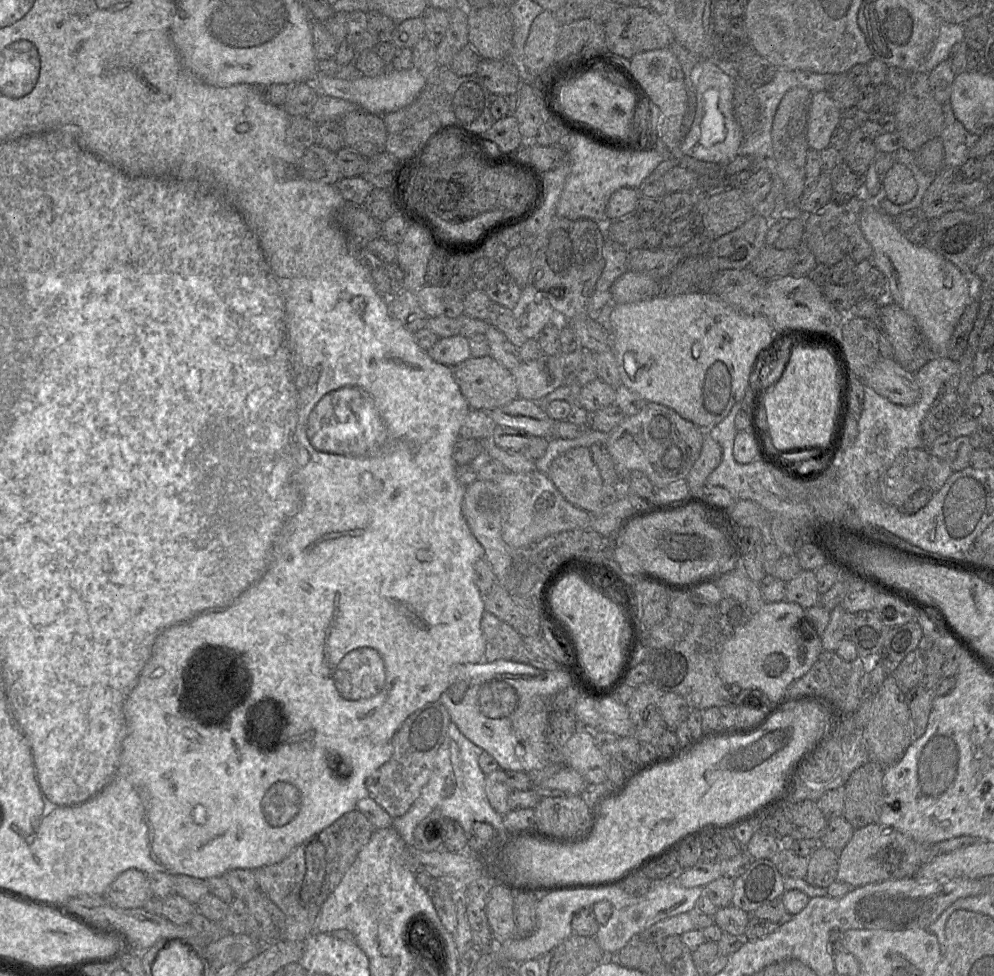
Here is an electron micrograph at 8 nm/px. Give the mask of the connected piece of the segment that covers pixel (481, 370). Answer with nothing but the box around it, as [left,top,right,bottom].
[453,355,519,412]

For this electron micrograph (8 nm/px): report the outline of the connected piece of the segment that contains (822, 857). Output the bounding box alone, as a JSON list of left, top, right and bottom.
[805,845,838,889]

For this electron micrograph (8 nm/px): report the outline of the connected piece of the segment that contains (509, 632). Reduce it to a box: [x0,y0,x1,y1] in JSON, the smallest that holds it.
[484,622,522,660]

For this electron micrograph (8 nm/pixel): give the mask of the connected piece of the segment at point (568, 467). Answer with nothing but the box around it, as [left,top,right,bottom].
[547,448,603,512]

